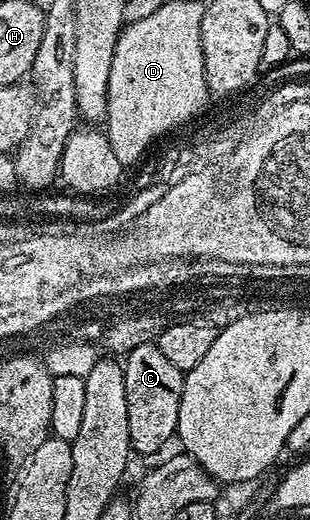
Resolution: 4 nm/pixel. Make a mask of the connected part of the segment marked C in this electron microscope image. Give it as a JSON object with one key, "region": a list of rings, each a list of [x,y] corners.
{"region":[[[156,342],[139,345],[124,356],[127,385],[127,429],[129,446],[141,455],[153,455],[177,434],[179,401],[183,397],[185,376],[171,365],[157,348]]]}

